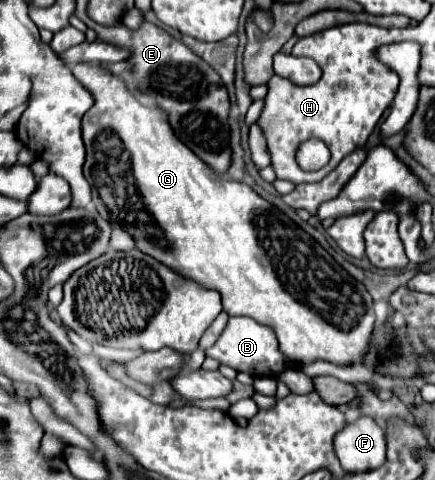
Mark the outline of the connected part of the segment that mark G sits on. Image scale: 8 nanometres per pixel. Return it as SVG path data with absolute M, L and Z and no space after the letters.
M91 63L71 65L71 71L83 83L83 87L87 91L91 91L91 95L95 99L95 105L83 117L83 141L85 141L85 147L87 147L87 161L85 161L83 171L85 171L85 179L91 185L91 191L93 191L93 203L95 203L97 211L101 211L101 215L105 219L113 219L125 233L129 233L139 251L151 255L159 263L165 263L171 271L183 275L185 279L191 279L191 281L195 281L197 285L201 285L205 289L219 291L223 311L229 317L245 315L245 317L251 317L251 319L271 327L275 331L277 339L279 339L279 351L283 351L283 355L289 355L289 359L293 363L313 363L317 359L323 359L323 361L331 361L335 365L351 365L351 363L355 363L355 359L363 359L363 351L367 351L367 343L371 341L371 331L375 327L373 301L371 301L371 295L367 293L367 289L363 287L363 283L355 281L311 235L307 235L299 225L295 225L277 207L273 207L271 203L261 199L249 185L233 181L233 179L225 179L225 177L213 173L193 151L189 151L189 147L185 147L173 135L165 113L159 111L159 107L141 105L133 97L133 93L127 89L123 79L119 79L119 77L111 75L107 69L103 69L99 65L91 65Z

